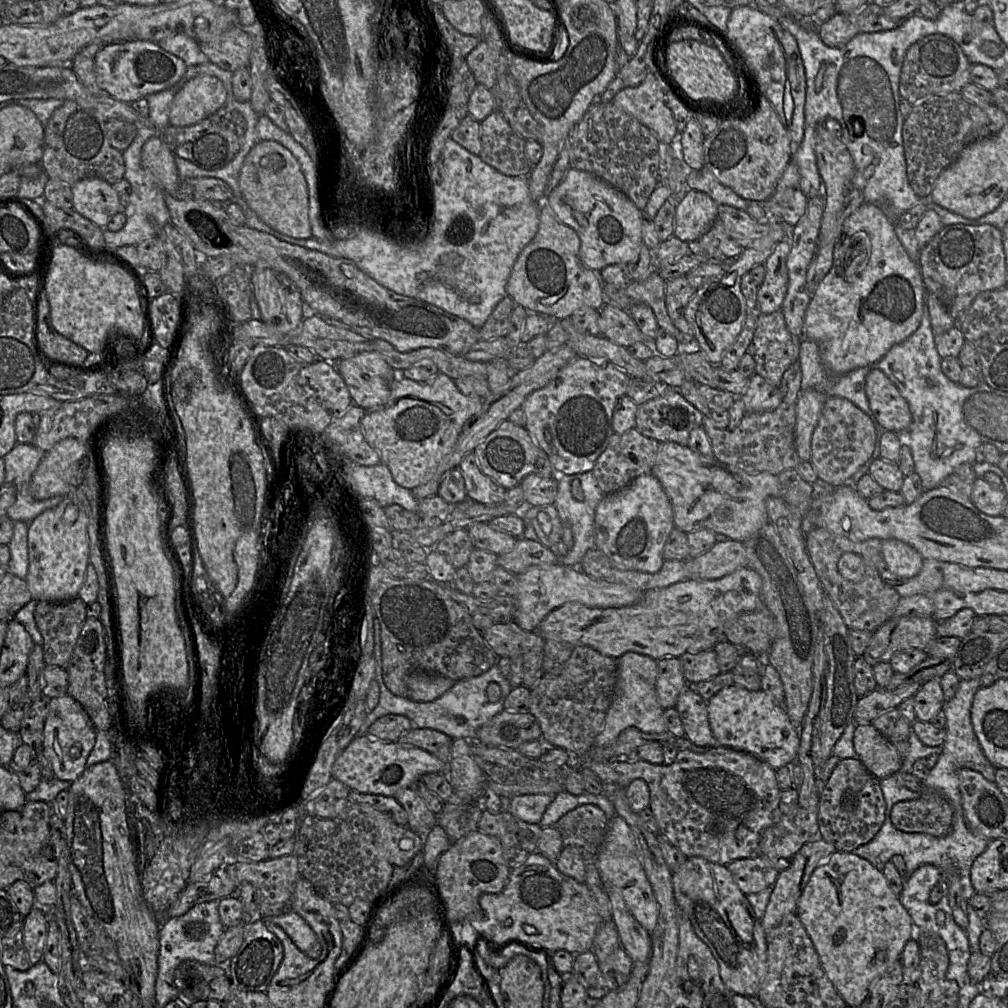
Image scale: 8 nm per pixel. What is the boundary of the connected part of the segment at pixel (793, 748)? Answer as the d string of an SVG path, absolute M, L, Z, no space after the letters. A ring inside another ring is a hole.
M734 684L707 701L707 708L713 736L720 745L748 752L775 770L796 762L800 737L785 707L775 704L763 690L751 691Z

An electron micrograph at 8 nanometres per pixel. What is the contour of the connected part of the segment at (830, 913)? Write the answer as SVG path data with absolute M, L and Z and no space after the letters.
M838 852L833 853L826 861L818 866L808 884L806 885L800 900L798 902L797 915L808 932L815 949L819 955L821 965L832 982L840 996L843 998L847 1006L858 1007L863 1004L870 993L871 984L879 977L890 973L897 966L901 965L901 955L905 944L912 938L916 937L916 928L913 925L912 918L906 908L902 905L899 897L891 890L886 877L882 871L878 870L868 860L854 854L853 852Z

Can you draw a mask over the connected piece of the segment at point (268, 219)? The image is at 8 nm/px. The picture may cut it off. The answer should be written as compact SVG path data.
M271 140L255 144L244 160L239 183L249 207L269 227L296 239L312 237L307 182L299 162L283 145Z

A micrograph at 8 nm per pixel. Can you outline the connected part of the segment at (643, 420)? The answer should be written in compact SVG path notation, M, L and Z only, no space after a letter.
M663 387L660 396L638 406L635 418L635 429L642 435L659 443L675 442L686 446L690 432L701 427L704 415L689 403L679 389Z

